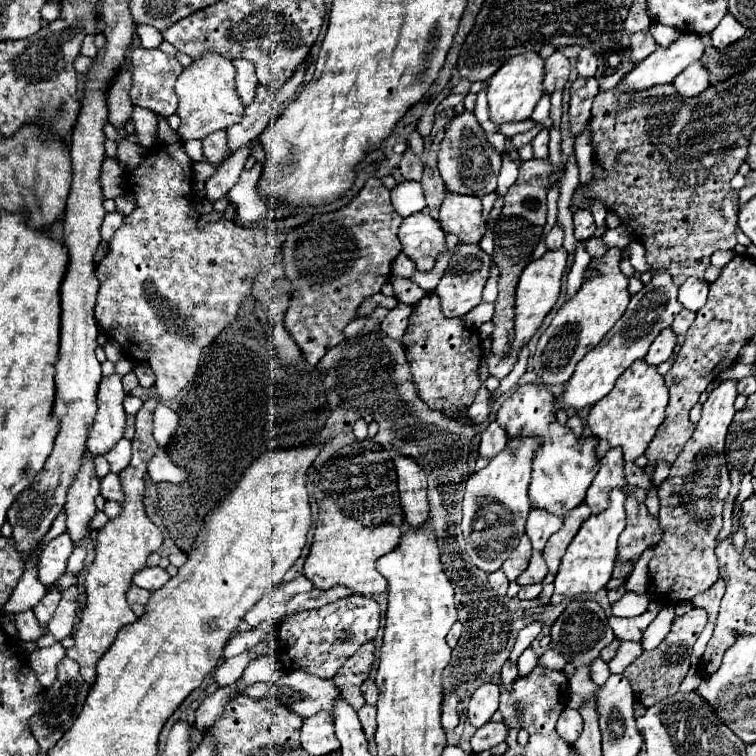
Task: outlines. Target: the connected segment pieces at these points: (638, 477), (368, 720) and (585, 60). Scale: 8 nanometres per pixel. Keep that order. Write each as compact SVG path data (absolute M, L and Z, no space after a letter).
M624 463L624 475L626 475L626 483L630 487L640 487L646 493L650 493L652 481L650 481L650 475L642 467L638 467L636 463Z
M366 703L362 709L358 709L358 717L360 717L360 723L362 723L362 729L364 729L366 737L370 739L376 731L376 707Z
M582 49L576 61L576 71L578 77L594 77L596 75L596 55L590 49Z

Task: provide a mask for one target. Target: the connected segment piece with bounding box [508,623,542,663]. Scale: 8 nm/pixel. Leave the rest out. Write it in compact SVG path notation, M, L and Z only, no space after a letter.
M530 623L530 625L526 625L520 633L518 633L518 637L516 637L516 643L514 643L514 649L512 649L512 653L510 653L510 663L516 663L516 659L522 655L522 651L526 649L526 647L530 647L530 643L536 639L536 635L540 633L540 629L542 629L542 623Z

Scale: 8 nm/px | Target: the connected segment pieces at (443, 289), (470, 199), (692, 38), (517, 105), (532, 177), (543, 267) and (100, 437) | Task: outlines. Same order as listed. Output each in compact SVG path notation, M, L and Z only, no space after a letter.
M462 245L458 253L454 253L446 275L440 279L436 287L436 295L442 301L442 313L446 317L464 317L470 309L474 309L482 301L482 289L490 277L492 257L482 251L480 245Z
M446 191L446 197L440 205L438 223L446 233L454 233L464 243L480 243L484 235L482 221L482 203L474 195L458 195Z
M684 33L672 45L658 47L646 59L636 63L632 71L628 71L622 77L618 87L622 89L622 93L634 95L654 85L672 83L682 73L682 69L686 69L702 57L702 51L702 39L698 39L698 35L694 33Z
M526 53L518 55L510 61L506 61L488 81L488 111L490 119L496 125L504 123L514 123L514 121L526 121L530 119L536 103L540 101L544 89L542 89L542 79L544 79L544 59L540 59L538 53Z
M528 159L520 167L516 183L504 195L502 215L518 215L526 221L544 227L546 225L546 193L550 189L548 179L552 175L552 161Z
M558 249L558 251L548 251L544 257L532 261L520 275L520 283L518 283L518 289L516 289L516 327L514 327L514 341L510 343L510 351L502 357L496 357L492 351L488 351L484 355L484 361L488 365L488 371L492 377L506 377L514 363L516 363L516 357L520 353L520 349L524 345L528 345L528 341L532 339L532 335L538 331L538 327L542 325L544 317L552 311L554 303L558 301L558 295L560 295L560 279L562 279L562 273L564 273L564 267L566 267L566 249Z
M124 357L115 364L116 373L102 377L98 385L98 411L94 423L88 427L88 447L94 455L104 455L114 443L122 439L126 427L126 411L122 407L122 399L126 395L122 387L122 377L130 372L134 364Z

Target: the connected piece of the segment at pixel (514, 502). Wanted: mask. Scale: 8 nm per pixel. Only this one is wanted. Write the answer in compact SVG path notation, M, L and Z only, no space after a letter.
M510 437L506 447L490 459L490 463L472 473L466 481L466 493L462 501L462 535L466 539L466 555L472 559L476 567L484 573L492 573L502 567L506 555L518 547L520 535L524 533L526 515L530 511L528 499L528 483L530 483L530 467L534 453L542 447L540 437Z

